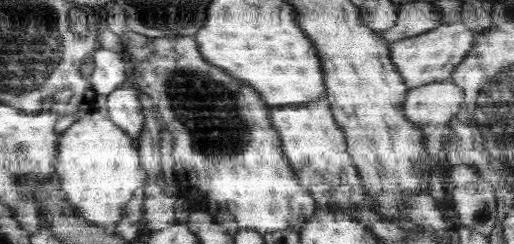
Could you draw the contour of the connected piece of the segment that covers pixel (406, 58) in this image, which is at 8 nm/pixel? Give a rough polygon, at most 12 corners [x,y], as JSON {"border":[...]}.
{"border":[[463,22],[392,43],[414,88],[451,78],[478,44]]}

